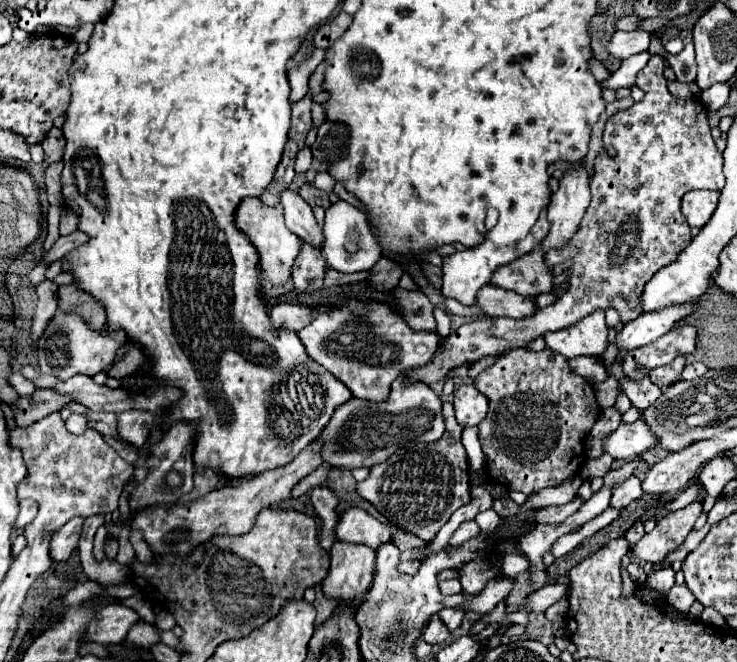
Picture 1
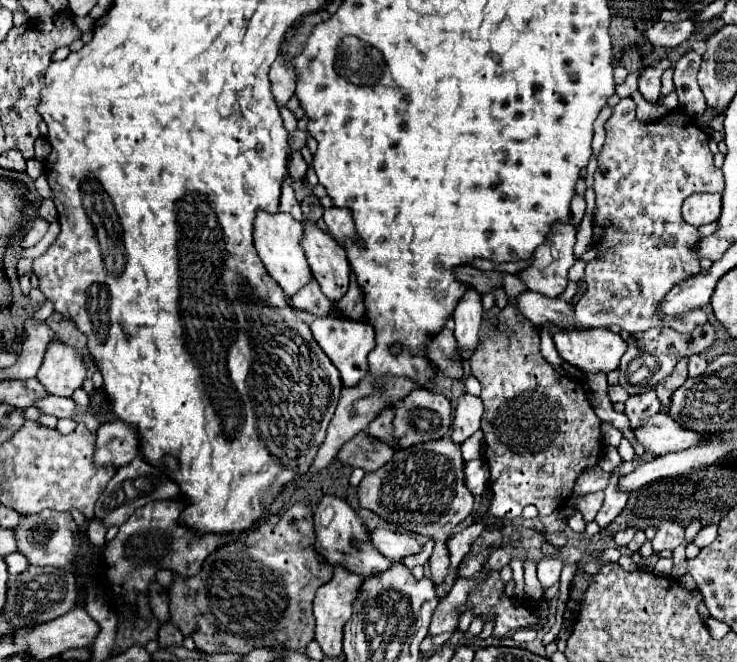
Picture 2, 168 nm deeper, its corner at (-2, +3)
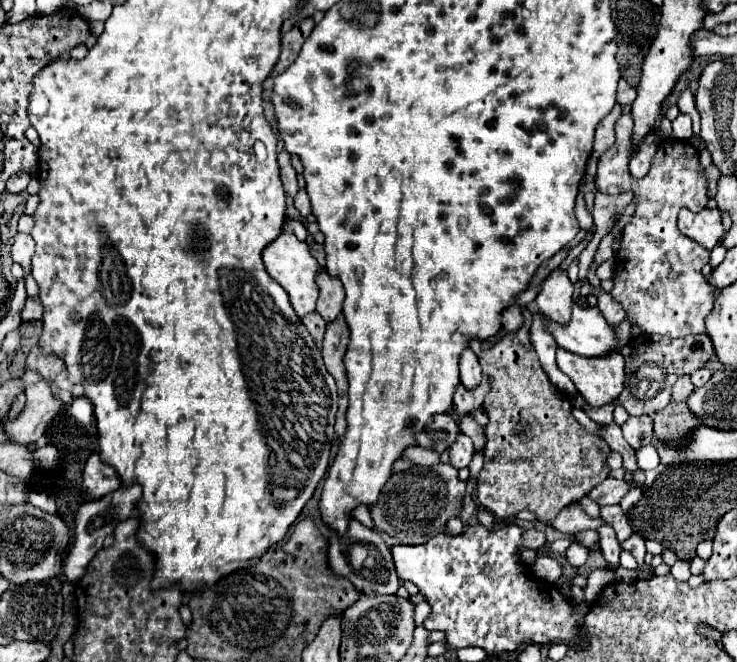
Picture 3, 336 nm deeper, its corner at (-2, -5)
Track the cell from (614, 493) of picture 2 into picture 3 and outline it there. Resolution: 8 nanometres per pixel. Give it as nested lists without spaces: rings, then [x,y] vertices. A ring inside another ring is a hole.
[[[602,525],[598,529],[598,533],[600,533],[600,549],[602,549],[602,555],[608,561],[610,569],[616,569],[620,565],[620,551],[622,551],[622,547],[620,547],[620,543],[616,539],[616,533],[608,525]]]

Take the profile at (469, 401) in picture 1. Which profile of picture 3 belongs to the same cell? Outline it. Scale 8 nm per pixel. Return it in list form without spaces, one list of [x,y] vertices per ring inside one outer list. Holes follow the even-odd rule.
[[[458,435],[456,443],[450,447],[450,465],[456,467],[456,469],[462,469],[462,467],[468,467],[470,459],[474,455],[474,445],[470,441],[470,437],[466,435]]]

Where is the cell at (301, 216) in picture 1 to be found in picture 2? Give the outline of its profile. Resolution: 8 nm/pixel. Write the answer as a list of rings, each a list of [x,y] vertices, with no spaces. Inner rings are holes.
[[[304,219],[302,249],[310,263],[312,275],[320,283],[324,295],[330,301],[340,301],[348,291],[350,283],[350,265],[346,251],[334,237],[322,231],[314,221]]]

